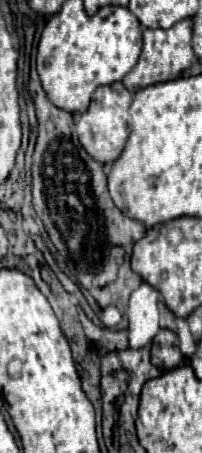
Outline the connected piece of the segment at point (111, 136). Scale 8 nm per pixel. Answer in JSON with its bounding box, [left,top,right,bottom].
[75,82,133,164]

